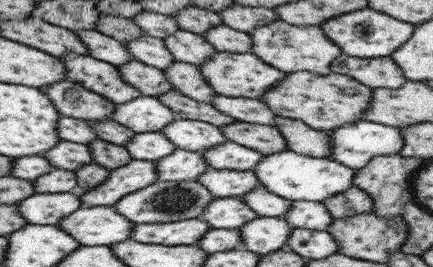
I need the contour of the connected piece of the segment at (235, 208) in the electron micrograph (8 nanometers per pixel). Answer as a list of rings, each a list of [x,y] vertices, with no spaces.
[[[213,197],[201,216],[198,216],[200,220],[208,223],[209,228],[216,229],[238,229],[257,217],[240,198],[220,197]]]

